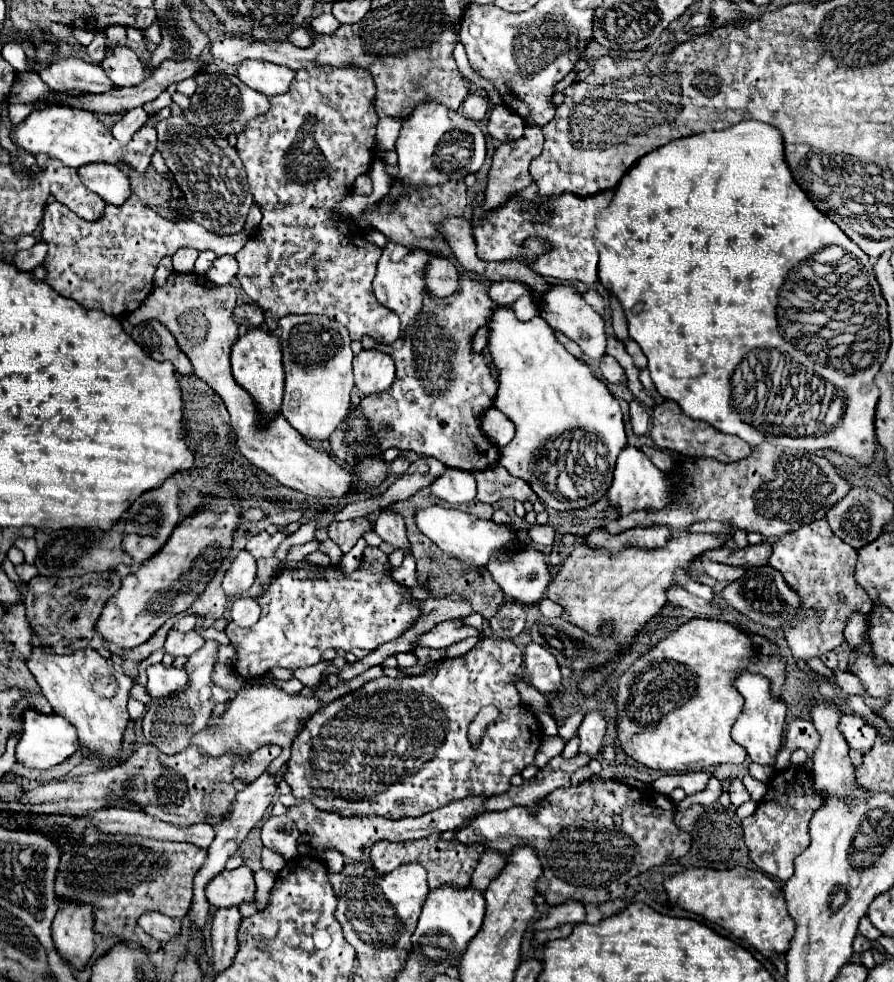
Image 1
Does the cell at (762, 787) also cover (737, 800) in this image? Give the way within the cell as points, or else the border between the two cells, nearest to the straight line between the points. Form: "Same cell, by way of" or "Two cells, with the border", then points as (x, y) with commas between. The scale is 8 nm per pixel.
Two cells, with the border (742, 779), (745, 787), (747, 788), (747, 791), (751, 794), (751, 799)

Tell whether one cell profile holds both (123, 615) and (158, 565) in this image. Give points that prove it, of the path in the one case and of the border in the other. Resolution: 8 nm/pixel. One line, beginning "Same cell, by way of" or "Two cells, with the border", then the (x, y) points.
Same cell, by way of (140, 589)

